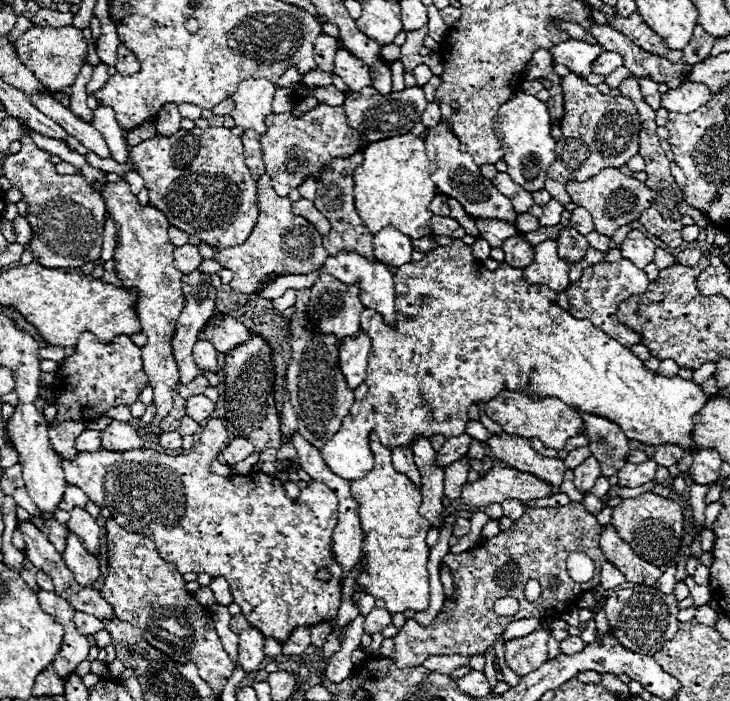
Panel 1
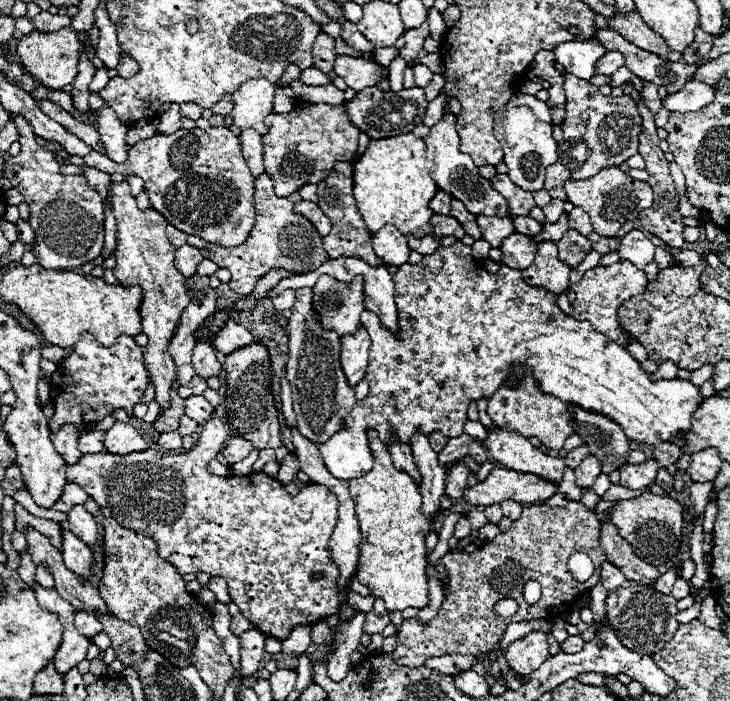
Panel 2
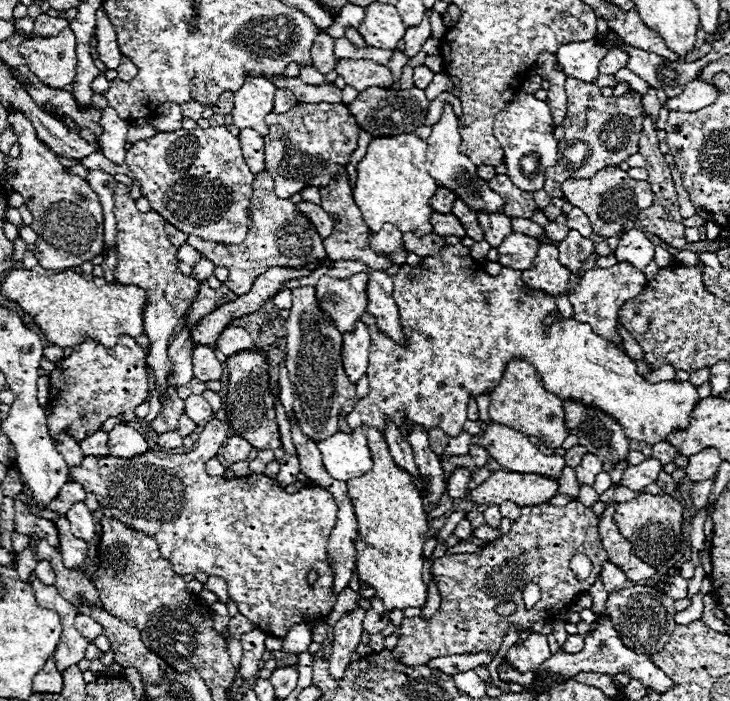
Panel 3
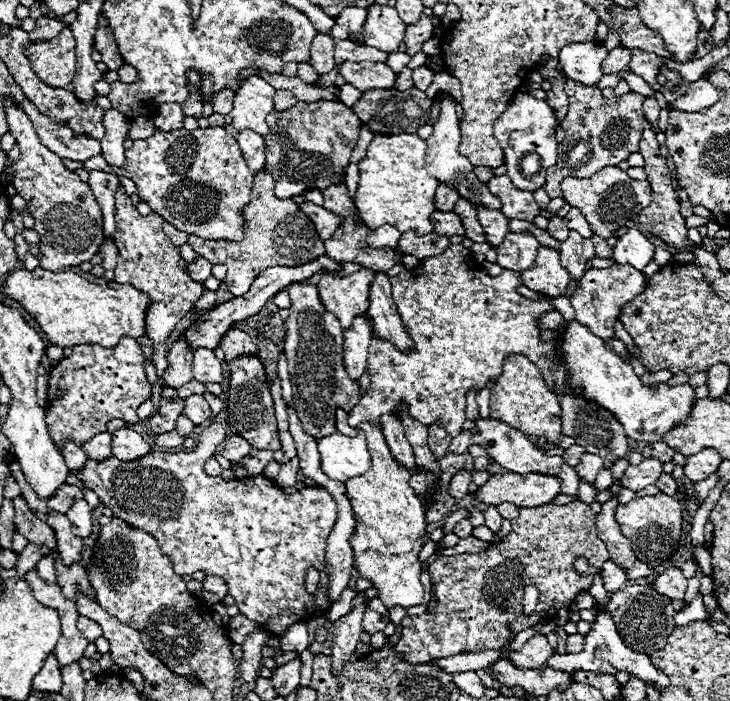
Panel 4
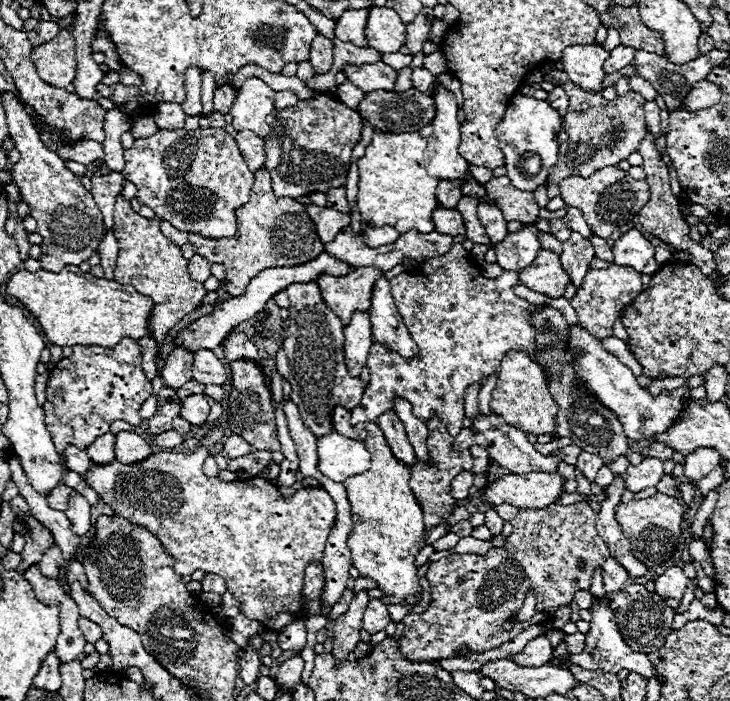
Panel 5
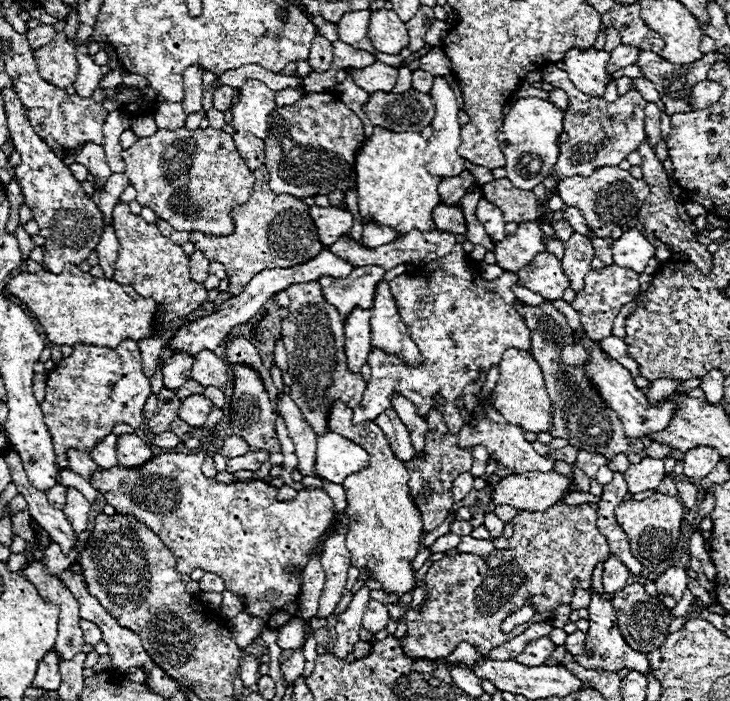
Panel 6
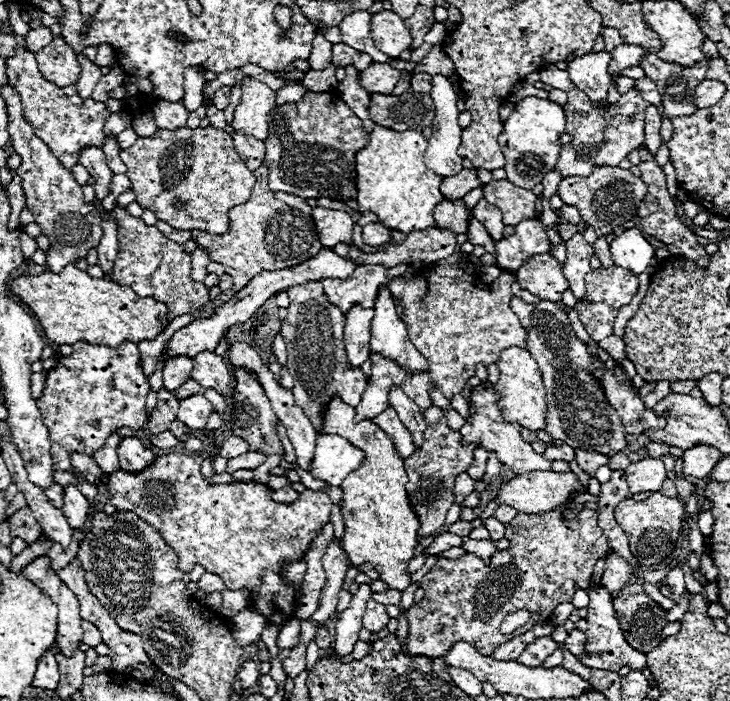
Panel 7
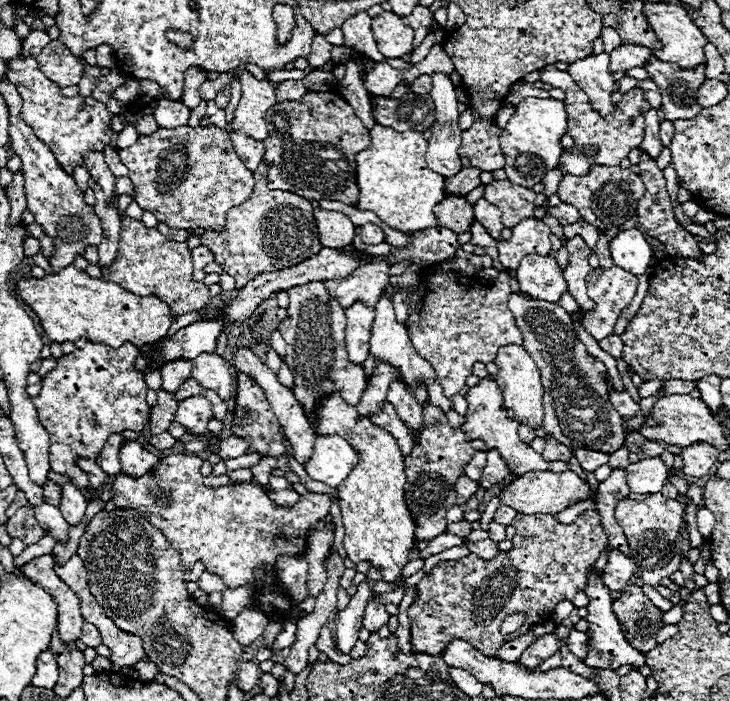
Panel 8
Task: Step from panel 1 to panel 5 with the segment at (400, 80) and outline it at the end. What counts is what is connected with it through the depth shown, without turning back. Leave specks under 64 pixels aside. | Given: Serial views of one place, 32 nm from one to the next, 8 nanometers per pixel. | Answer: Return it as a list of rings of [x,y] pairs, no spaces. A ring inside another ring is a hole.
[[[400,52],[382,55],[382,61],[396,71],[408,66],[412,58],[412,55],[403,55]]]

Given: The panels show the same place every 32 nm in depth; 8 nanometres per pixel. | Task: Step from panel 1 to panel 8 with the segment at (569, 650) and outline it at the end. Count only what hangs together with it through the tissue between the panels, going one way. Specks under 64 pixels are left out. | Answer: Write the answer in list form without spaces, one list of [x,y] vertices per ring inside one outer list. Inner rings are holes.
[[[572,630],[570,636],[566,638],[566,644],[568,644],[568,650],[582,660],[582,656],[588,652],[588,636],[584,632],[578,632],[578,630]]]

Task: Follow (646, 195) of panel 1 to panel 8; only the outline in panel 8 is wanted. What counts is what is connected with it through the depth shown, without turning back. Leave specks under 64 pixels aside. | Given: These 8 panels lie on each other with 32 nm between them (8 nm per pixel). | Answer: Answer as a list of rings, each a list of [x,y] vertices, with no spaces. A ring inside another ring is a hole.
[[[592,166],[586,176],[566,174],[558,186],[560,200],[576,206],[580,210],[580,216],[588,224],[598,228],[600,232],[606,232],[610,228],[618,228],[626,220],[636,216],[636,206],[638,206],[640,198],[644,196],[644,192],[646,192],[646,186],[644,186],[642,178],[630,170],[620,168],[620,166]]]

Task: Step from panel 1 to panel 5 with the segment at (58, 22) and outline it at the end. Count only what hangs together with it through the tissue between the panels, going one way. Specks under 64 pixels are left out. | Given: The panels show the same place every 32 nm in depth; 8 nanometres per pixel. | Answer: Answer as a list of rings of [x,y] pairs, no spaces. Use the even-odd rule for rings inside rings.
[[[38,20],[38,26],[28,32],[28,40],[32,46],[38,46],[40,42],[48,42],[52,40],[56,34],[60,32],[60,26],[56,22],[46,22],[46,20]]]

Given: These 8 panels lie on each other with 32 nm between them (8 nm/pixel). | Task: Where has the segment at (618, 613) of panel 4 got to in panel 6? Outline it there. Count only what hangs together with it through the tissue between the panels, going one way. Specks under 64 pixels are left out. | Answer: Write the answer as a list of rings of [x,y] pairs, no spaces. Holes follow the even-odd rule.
[[[628,584],[620,594],[612,596],[612,608],[616,610],[616,620],[620,622],[620,632],[632,650],[644,650],[644,654],[660,648],[668,636],[668,626],[672,622],[670,608],[666,608],[658,598],[652,598],[642,584]]]

